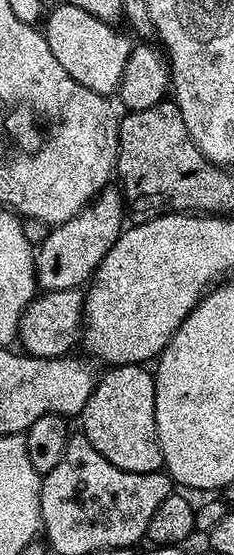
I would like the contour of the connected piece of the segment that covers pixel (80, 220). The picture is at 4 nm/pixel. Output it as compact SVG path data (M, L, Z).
M109 185L73 219L52 228L36 254L36 284L44 291L76 289L84 286L103 262L125 228L126 198L122 190Z

